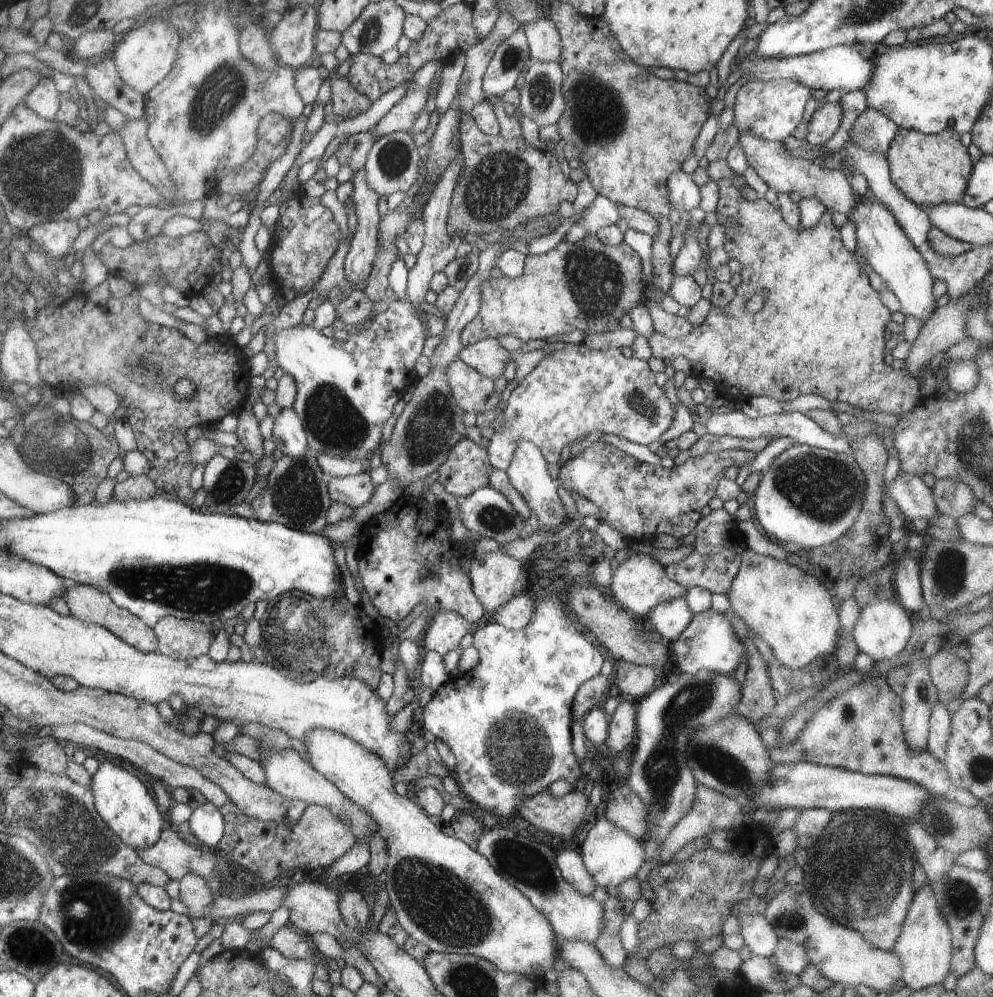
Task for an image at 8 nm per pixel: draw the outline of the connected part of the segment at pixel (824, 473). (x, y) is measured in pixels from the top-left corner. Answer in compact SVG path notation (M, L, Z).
M808 445L780 451L755 489L754 510L766 536L780 543L794 542L804 551L838 540L861 511L867 487L853 455Z

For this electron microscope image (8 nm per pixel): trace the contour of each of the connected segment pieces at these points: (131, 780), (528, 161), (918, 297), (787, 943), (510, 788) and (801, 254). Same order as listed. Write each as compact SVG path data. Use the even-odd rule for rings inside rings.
M106 761L100 764L97 772L93 774L90 787L94 791L95 809L111 830L115 831L128 846L139 851L150 848L159 841L164 830L164 818L152 794L146 790L146 786L136 776Z
M464 113L459 118L459 146L463 153L464 164L451 198L451 209L447 220L447 229L451 237L470 233L484 236L496 230L513 231L527 222L557 212L556 208L562 200L573 202L576 198L576 184L570 180L570 177L566 178L562 174L560 164L552 153L538 152L524 139L506 139L501 135L484 134L470 113Z
M865 196L849 212L848 219L856 227L857 248L874 271L886 282L887 288L901 302L901 312L925 321L934 309L936 300L932 293L932 274L920 251L902 230L895 214L876 199L870 202Z
M790 939L778 941L775 953L772 954L769 961L778 966L780 971L798 976L810 964L807 958L807 950L800 943Z
M557 592L559 596L547 596L548 600L542 600L542 602L536 602L535 604L535 614L531 618L530 624L526 625L523 629L517 630L517 631L512 631L508 629L505 626L502 626L501 624L498 623L493 623L492 624L486 624L486 626L482 626L480 630L478 630L474 635L473 635L473 646L478 650L479 652L479 662L474 668L469 670L468 672L461 673L460 677L452 677L449 678L444 684L438 687L437 690L435 690L434 696L432 697L432 700L429 700L423 707L423 721L424 721L424 726L428 732L432 732L434 734L435 738L440 738L442 742L446 742L448 745L448 748L452 750L452 754L456 757L456 772L455 776L457 778L457 781L460 782L460 786L463 786L463 789L461 790L462 796L464 796L469 802L474 804L478 810L481 811L487 811L492 814L497 814L498 816L504 816L504 818L512 818L512 816L518 815L517 813L519 812L519 809L521 808L521 805L527 800L530 799L531 797L535 797L538 793L546 789L547 787L552 784L552 782L556 782L556 780L560 780L560 778L564 778L566 782L569 782L573 788L575 788L576 782L580 780L580 776L582 776L582 772L580 772L580 766L578 766L578 762L576 762L576 758L574 758L574 754L572 754L572 744L570 744L570 730L572 730L572 724L573 718L571 715L573 706L572 706L572 698L574 698L574 694L576 694L576 690L578 690L578 686L582 686L583 682L586 682L586 680L590 680L592 677L595 677L598 675L598 672L600 672L600 668L602 668L602 664L604 664L604 656L602 656L602 652L598 650L598 646L594 644L594 640L590 638L590 636L586 636L586 634L582 634L582 630L578 628L578 620L572 620L568 614L566 614L566 610L562 610L562 602L560 602L560 597L564 597L565 601L566 596L565 594L562 594L562 592Z
M730 179L718 180L719 199L715 214L718 217L718 224L722 224L725 232L723 249L729 254L729 258L736 258L742 263L741 278L742 282L737 286L735 297L725 307L714 307L709 311L706 319L701 325L694 327L686 336L681 339L667 338L666 335L660 333L652 333L649 345L652 354L662 360L668 357L668 360L674 360L678 356L684 356L691 364L693 375L698 379L708 378L712 380L716 386L716 391L728 400L736 398L736 396L744 396L744 398L752 397L768 397L780 402L792 402L795 398L803 395L820 395L828 402L848 402L851 406L861 410L869 410L876 412L887 412L896 414L901 417L908 414L921 401L921 384L912 376L907 376L904 370L899 369L897 365L890 366L884 361L885 343L886 341L886 324L891 320L891 312L880 299L880 294L874 290L868 280L868 275L863 271L856 261L855 252L849 252L844 247L840 239L840 231L832 224L832 212L823 214L823 218L814 228L792 230L784 220L782 214L778 212L778 208L774 208L773 204L768 204L768 197L758 199L757 201L745 200L739 189L732 185ZM760 293L764 297L764 306L757 313L744 312L746 303L752 298L753 294Z

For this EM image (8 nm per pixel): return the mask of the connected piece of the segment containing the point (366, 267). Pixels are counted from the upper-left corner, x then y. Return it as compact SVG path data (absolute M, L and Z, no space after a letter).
M364 168L356 171L351 181L353 184L352 198L356 204L356 216L358 217L355 234L351 238L351 245L349 253L346 255L344 261L345 278L351 281L353 286L368 278L370 271L373 267L375 256L377 255L377 246L379 245L379 222L381 216L378 213L378 200L380 200L379 194L368 184L367 176Z

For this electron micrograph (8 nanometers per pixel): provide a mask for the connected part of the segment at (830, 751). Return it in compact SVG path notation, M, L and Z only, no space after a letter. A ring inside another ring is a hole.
M884 676L864 679L826 702L814 718L808 718L798 739L810 763L898 777L921 784L932 795L951 796L954 784L944 763L928 750L911 751L907 747L901 712L901 698L892 692Z

